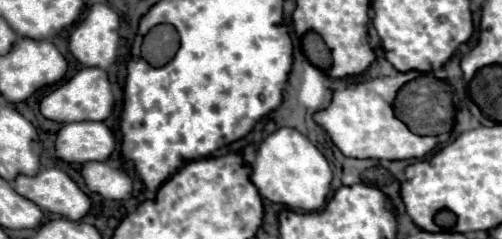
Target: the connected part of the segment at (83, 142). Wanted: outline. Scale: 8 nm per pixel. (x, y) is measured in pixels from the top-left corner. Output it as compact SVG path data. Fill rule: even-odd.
M72 122L64 124L56 138L56 154L66 162L108 160L116 140L104 122Z

